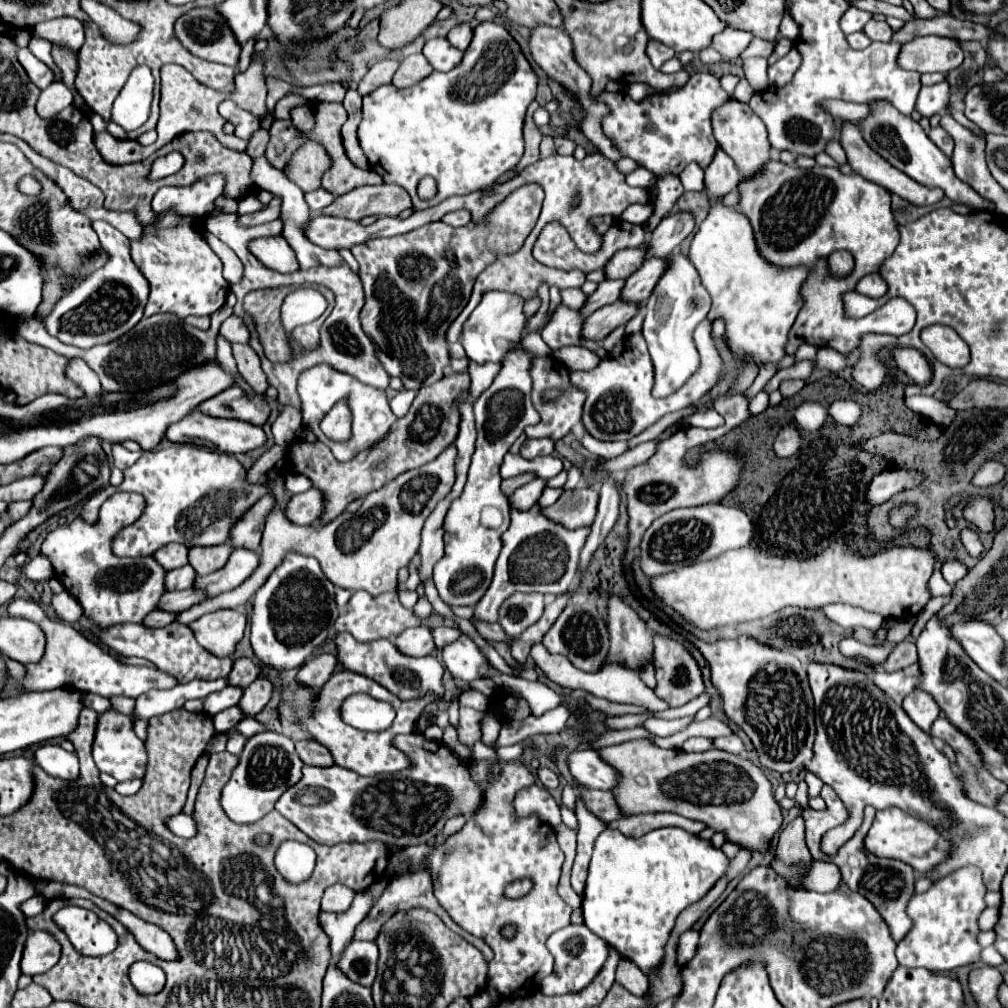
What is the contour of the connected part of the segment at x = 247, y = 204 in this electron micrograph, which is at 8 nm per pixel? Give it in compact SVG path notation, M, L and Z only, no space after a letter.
M248 194L244 198L238 200L238 214L248 214L248 212L256 212L260 210L262 204L258 202L258 198L254 194Z

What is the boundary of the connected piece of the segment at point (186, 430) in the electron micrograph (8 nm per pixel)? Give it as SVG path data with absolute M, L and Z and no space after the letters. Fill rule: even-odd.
M194 410L190 416L186 416L184 420L180 420L178 424L172 424L166 432L166 438L170 442L190 442L190 438L194 440L192 444L202 444L206 442L208 448L216 448L228 454L236 454L236 452L248 452L254 450L258 446L262 446L266 442L266 434L260 426L254 426L250 422L242 422L242 420L220 420L220 418L208 418L208 414L202 414L198 410Z

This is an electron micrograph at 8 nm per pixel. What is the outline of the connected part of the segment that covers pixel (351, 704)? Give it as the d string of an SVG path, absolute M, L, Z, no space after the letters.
M352 694L340 706L340 716L346 724L358 730L386 730L394 722L394 708L388 702L380 702L372 696Z

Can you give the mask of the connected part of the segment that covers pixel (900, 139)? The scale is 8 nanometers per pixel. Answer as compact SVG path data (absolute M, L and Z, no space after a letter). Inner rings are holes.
M870 100L868 106L870 106L870 114L866 118L858 120L858 128L864 136L864 140L868 142L868 146L874 148L874 152L878 152L894 168L908 174L912 180L916 180L928 188L942 188L952 202L966 204L968 208L974 208L974 210L990 210L990 208L994 210L994 204L980 198L978 192L974 192L968 184L964 184L956 178L950 158L946 158L940 152L940 148L936 148L936 144L932 144L928 134L922 130L922 126L916 120L912 120L912 116L900 114L886 100Z

